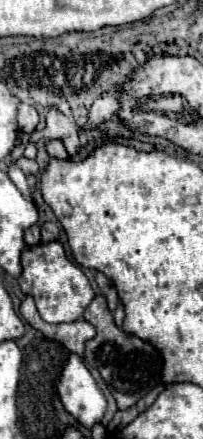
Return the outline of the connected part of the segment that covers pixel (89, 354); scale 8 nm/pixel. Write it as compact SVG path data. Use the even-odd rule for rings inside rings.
M96 295L94 301L86 307L84 319L94 325L96 337L86 343L86 361L90 367L96 367L110 387L116 403L120 409L128 409L134 405L142 395L146 395L150 389L154 389L160 381L160 369L162 359L154 347L144 343L142 339L118 329L114 325L112 313L106 307L106 299L102 295Z

